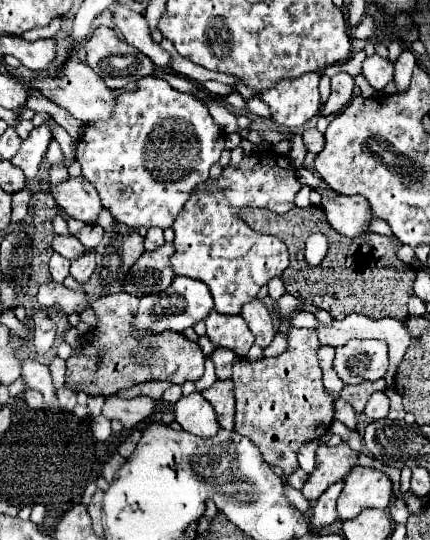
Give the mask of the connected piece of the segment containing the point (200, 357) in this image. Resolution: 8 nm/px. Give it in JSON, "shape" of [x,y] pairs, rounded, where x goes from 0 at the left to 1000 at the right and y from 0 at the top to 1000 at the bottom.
{"shape":[[[272,543],[221,557],[216,576],[226,587],[221,613],[188,624],[188,650],[156,665],[151,713],[202,731],[267,731],[281,720],[300,720],[337,706],[393,706],[426,713],[430,706],[458,706],[472,694],[477,657],[453,631],[440,631],[426,617],[398,609],[379,617],[333,617],[309,606],[323,554],[300,543]]]}

